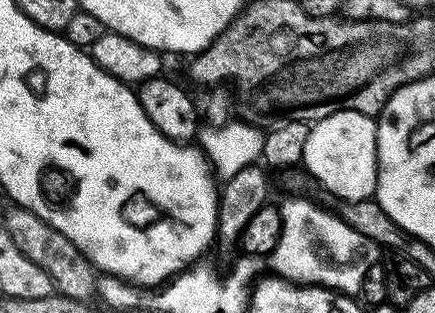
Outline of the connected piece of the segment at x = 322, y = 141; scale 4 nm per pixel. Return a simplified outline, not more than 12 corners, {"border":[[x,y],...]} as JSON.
{"border":[[338,111],[308,130],[303,168],[340,201],[376,192],[376,121]]}

